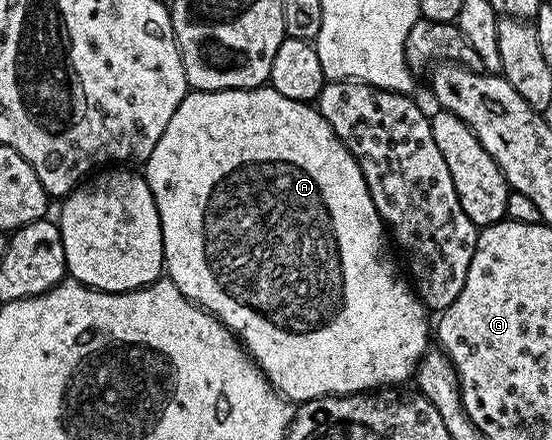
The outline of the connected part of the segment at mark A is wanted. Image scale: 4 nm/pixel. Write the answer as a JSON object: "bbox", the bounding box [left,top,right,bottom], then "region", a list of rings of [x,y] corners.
{"bbox":[145,87,433,403],"region":[[[270,87],[188,92],[177,111],[173,111],[165,135],[157,139],[157,147],[153,147],[153,155],[149,155],[145,163],[145,176],[161,219],[166,276],[190,301],[212,313],[239,338],[259,371],[266,375],[267,382],[288,402],[302,403],[318,397],[346,397],[352,393],[379,391],[384,387],[402,386],[399,385],[402,381],[410,382],[414,378],[420,359],[428,352],[427,340],[433,337],[432,322],[431,325],[427,322],[429,310],[420,301],[401,265],[399,270],[395,262],[396,254],[389,244],[389,234],[377,207],[373,207],[365,175],[355,156],[344,147],[341,139],[337,139],[333,127],[325,123],[314,104],[285,99],[285,95]]]}

